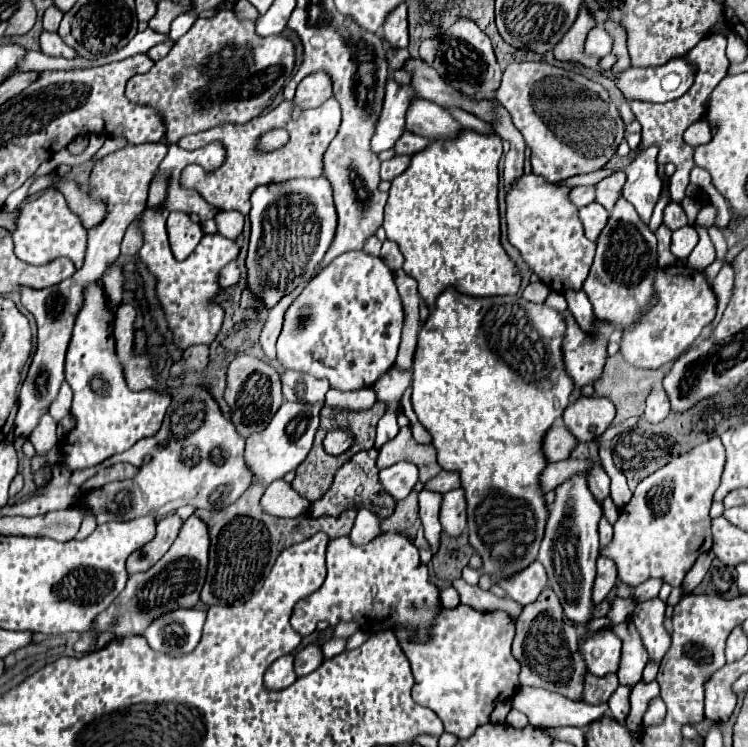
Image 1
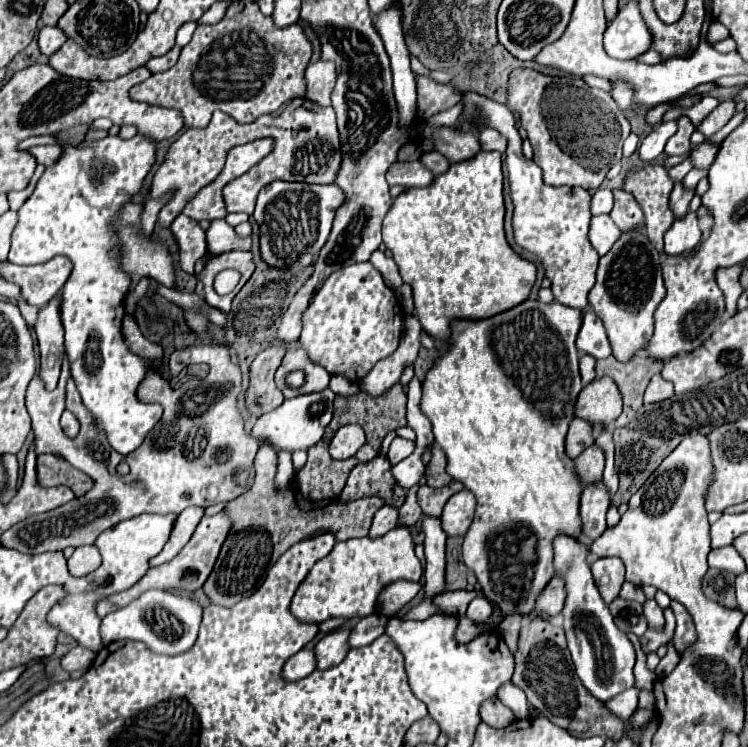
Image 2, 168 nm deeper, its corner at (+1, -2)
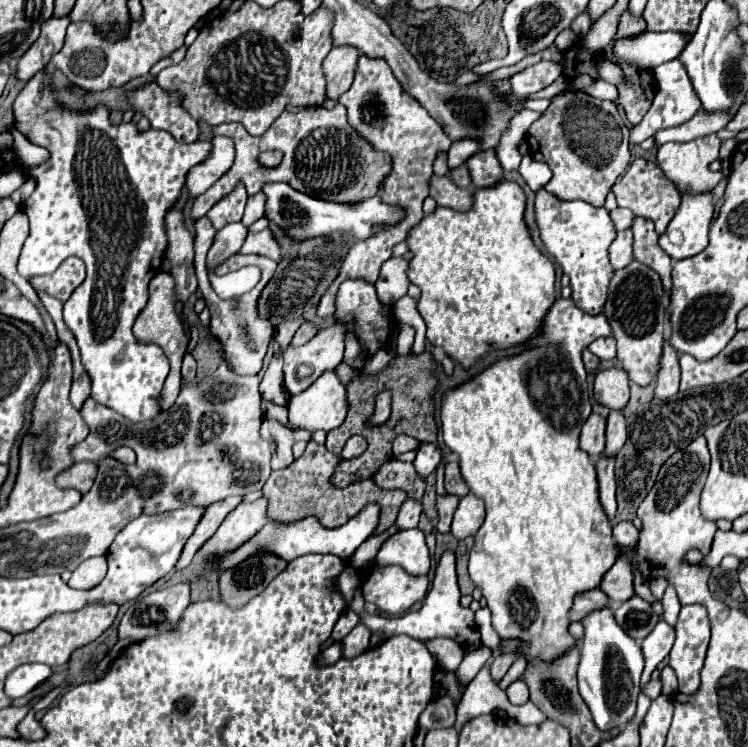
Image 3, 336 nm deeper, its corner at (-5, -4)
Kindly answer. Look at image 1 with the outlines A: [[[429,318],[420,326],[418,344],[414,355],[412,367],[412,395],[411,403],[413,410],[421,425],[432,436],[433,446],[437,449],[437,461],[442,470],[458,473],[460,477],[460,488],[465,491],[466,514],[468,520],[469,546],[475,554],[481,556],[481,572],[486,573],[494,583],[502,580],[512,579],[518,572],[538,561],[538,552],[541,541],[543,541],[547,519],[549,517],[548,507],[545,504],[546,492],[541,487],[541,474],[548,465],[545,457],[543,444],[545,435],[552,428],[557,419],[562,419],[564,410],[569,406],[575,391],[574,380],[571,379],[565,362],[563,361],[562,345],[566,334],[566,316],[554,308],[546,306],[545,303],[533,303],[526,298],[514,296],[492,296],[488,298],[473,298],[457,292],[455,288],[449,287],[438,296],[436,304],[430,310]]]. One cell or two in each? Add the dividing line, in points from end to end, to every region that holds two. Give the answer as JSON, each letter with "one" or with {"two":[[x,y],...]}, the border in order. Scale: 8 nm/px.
{"A":"one"}

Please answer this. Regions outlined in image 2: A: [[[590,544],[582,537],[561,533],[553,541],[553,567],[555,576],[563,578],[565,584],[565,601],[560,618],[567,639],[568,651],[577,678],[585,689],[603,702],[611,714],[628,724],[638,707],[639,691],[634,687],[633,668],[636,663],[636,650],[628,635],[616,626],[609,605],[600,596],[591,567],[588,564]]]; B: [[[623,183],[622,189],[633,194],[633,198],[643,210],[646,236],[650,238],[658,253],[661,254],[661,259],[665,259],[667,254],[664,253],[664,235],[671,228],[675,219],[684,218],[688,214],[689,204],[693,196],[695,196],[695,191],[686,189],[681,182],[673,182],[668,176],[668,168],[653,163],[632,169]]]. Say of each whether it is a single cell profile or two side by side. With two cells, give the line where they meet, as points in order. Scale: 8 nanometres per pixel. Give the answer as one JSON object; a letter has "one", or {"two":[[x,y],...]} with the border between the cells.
{"A":{"two":[[632,688],[625,689],[603,703]]},"B":{"two":[[674,182],[668,197],[668,207],[675,218]]}}

